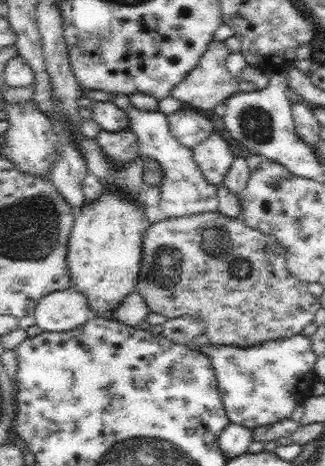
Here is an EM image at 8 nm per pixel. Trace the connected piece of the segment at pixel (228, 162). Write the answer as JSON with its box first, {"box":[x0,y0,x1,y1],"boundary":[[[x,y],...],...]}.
{"box":[194,133,237,184],"boundary":[[[214,133],[209,139],[194,149],[197,163],[203,169],[207,179],[214,184],[225,184],[237,156],[231,143],[221,135]]]}

